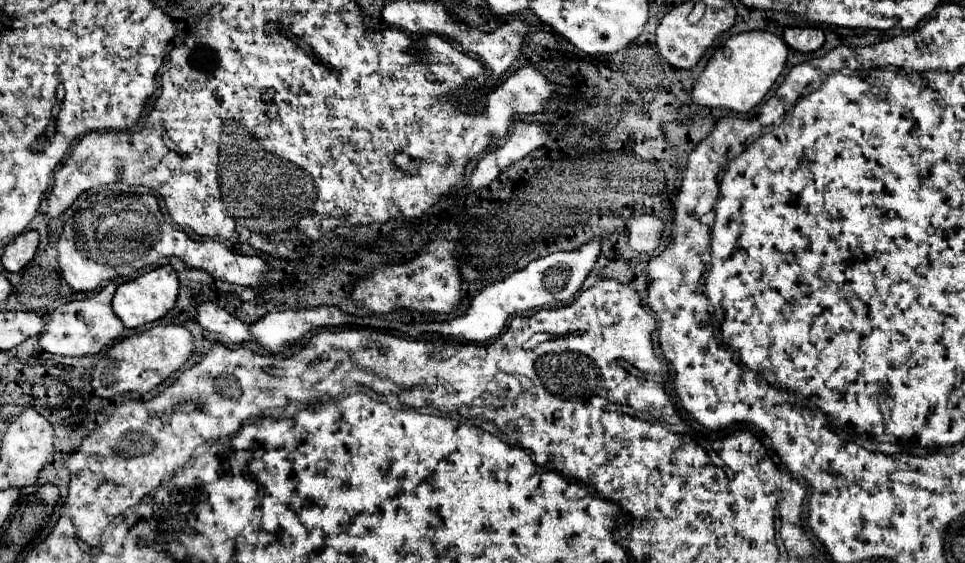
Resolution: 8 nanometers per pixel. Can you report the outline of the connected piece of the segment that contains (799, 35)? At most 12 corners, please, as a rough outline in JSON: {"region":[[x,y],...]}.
{"region":[[790,27],[784,31],[788,47],[812,53],[824,43],[822,29]]}

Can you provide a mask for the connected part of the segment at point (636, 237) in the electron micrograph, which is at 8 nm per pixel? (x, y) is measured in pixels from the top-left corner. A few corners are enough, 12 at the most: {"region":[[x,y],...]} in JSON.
{"region":[[642,215],[628,223],[629,244],[637,252],[656,249],[664,221]]}

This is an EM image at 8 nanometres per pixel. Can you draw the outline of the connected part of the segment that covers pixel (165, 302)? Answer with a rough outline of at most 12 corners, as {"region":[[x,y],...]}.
{"region":[[164,265],[118,285],[112,307],[128,329],[164,317],[178,275]]}

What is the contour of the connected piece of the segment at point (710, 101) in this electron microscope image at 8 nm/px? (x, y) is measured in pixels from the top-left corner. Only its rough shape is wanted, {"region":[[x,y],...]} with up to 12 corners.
{"region":[[772,33],[734,35],[692,89],[696,105],[748,113],[788,57]]}

